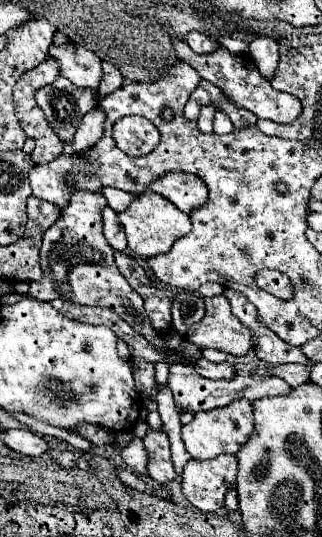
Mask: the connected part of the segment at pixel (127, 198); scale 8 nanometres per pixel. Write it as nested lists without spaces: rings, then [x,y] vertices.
[[[105,187],[101,189],[103,197],[107,199],[107,207],[111,207],[113,211],[125,211],[129,207],[129,203],[135,199],[133,193],[127,193],[127,191],[119,191],[119,189],[113,189],[113,187]]]

